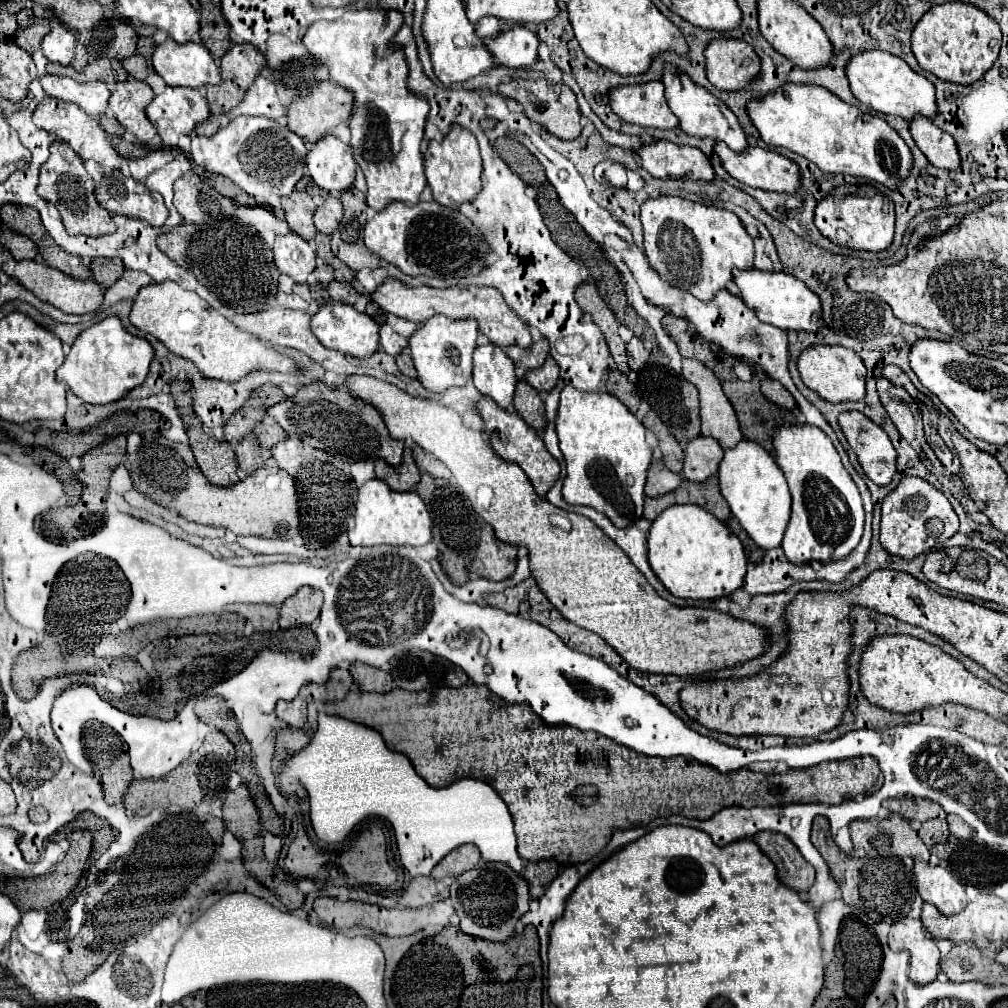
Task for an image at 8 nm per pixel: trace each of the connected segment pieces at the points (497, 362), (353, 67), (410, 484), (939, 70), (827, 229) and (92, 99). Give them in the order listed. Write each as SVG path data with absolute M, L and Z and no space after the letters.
M490 343L474 351L472 379L480 395L494 399L500 407L508 409L516 389L516 373L514 363L510 363L510 357L502 347L494 347Z
M362 9L362 11L348 11L336 21L316 21L310 25L308 33L304 35L304 45L308 51L330 71L330 79L348 91L354 93L354 115L350 117L352 129L352 147L354 159L366 175L368 193L366 201L370 209L382 211L392 201L402 201L416 205L420 201L420 193L426 187L424 177L424 155L420 151L424 139L424 123L428 117L428 103L412 95L406 87L408 79L408 65L400 49L388 49L390 39L402 25L402 13L398 11L382 11L382 9Z
M404 449L400 467L390 467L386 461L376 461L376 477L384 481L392 491L412 491L420 481L420 471L412 459L412 451Z
M960 1L932 7L922 15L912 31L912 53L916 55L918 65L938 79L962 85L978 81L994 65L1000 45L1000 25L976 5L966 5Z
M840 185L834 187L814 209L814 225L832 243L848 249L884 251L894 237L894 203L882 195L876 187L864 185Z
M42 75L40 83L50 97L60 99L60 101L68 101L68 103L76 103L96 121L106 113L110 91L108 91L106 83L102 83L102 81L78 83L70 77Z

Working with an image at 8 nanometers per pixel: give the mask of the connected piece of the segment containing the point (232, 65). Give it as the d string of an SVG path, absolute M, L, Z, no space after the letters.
M234 45L220 65L222 75L250 75L256 79L266 69L266 57L252 45Z

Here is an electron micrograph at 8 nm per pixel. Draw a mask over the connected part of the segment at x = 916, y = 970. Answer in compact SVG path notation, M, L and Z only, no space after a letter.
M904 917L894 923L888 935L892 951L910 951L910 979L916 985L932 983L938 975L940 951L932 939L928 939L922 923L918 919Z

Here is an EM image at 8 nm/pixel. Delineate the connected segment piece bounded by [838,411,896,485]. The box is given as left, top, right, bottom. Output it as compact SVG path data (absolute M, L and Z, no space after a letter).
M860 411L838 415L838 423L852 451L858 455L864 473L876 485L888 485L896 473L896 449L886 431Z

